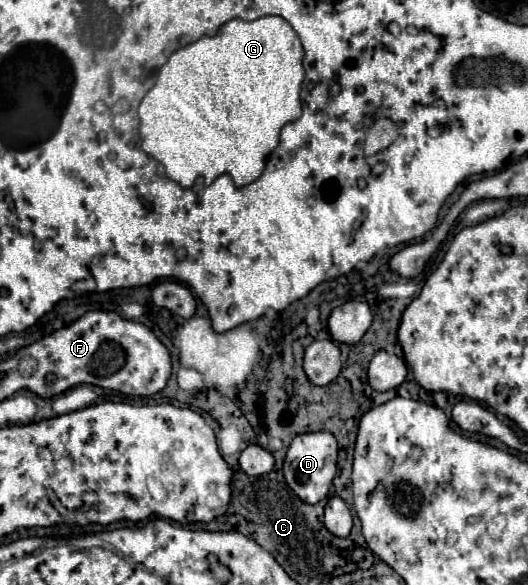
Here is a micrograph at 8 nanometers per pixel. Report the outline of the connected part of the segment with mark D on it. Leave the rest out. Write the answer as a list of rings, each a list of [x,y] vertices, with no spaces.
[[[327,431],[303,433],[291,441],[283,463],[283,475],[287,485],[299,499],[303,499],[305,503],[319,503],[321,499],[325,499],[335,473],[337,473],[337,441],[331,433]]]

